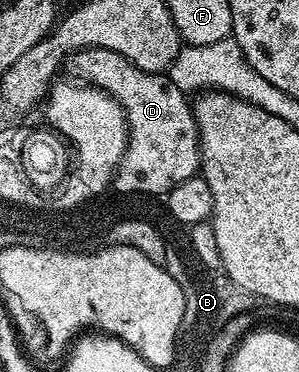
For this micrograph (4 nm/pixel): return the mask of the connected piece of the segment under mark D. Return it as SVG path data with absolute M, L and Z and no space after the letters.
M105 49L77 50L69 57L72 78L97 89L103 89L116 101L127 117L127 149L123 158L119 160L119 167L115 170L113 189L127 195L165 195L177 183L185 183L185 179L196 176L200 172L199 164L199 132L195 122L195 111L188 94L183 93L166 76L150 73L135 66L127 58L123 58L117 51Z

